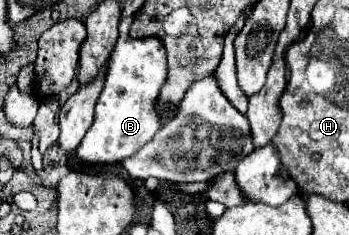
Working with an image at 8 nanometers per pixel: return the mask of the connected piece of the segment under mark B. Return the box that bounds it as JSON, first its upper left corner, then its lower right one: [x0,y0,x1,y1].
[77,16,167,164]

